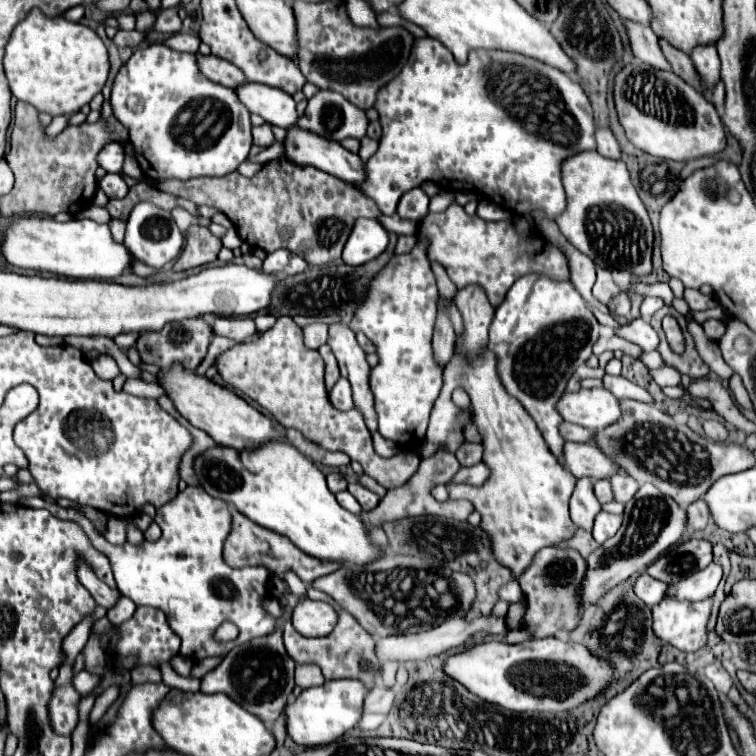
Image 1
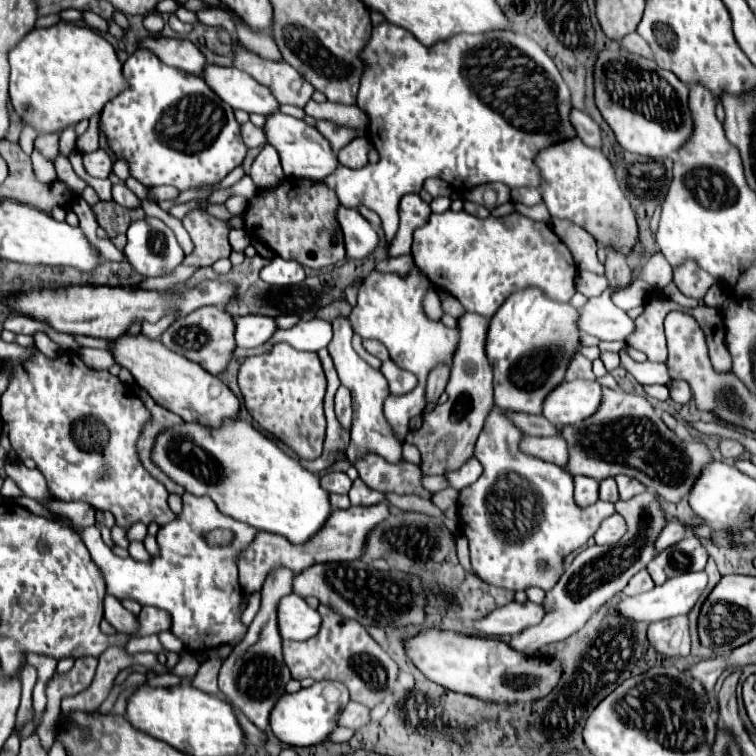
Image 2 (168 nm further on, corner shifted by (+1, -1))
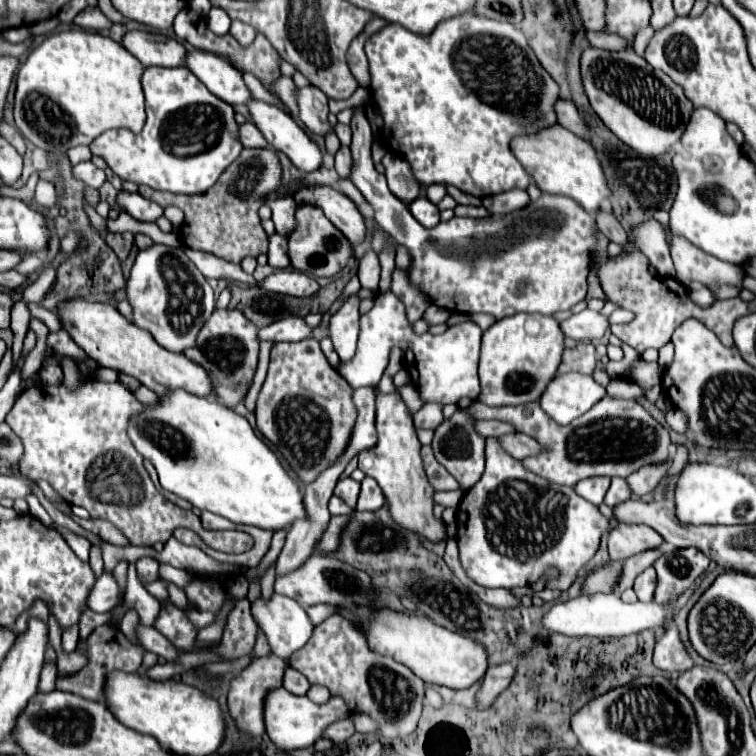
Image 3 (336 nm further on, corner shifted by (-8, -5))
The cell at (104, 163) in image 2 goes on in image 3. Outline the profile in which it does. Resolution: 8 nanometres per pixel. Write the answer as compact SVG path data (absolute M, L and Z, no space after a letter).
M84 161L84 163L78 163L72 167L72 175L82 181L84 185L92 187L92 189L98 189L104 181L106 181L106 175L104 171L100 171L98 167L92 165L92 161Z

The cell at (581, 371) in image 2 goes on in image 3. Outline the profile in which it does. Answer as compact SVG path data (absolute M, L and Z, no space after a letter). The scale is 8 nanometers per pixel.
M578 343L574 349L566 349L558 367L558 373L586 373L592 375L596 367L596 353L592 343Z

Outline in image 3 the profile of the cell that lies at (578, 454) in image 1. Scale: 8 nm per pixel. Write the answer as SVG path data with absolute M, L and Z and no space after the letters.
M506 433L500 439L500 447L510 453L516 459L524 459L528 455L536 455L540 453L540 445L536 441L532 441L532 437L524 435L524 433Z

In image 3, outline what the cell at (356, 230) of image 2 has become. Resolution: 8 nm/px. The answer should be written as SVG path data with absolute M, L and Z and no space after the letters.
M310 185L294 193L298 205L316 205L324 211L324 215L332 221L336 229L340 229L350 243L358 245L366 233L364 219L356 205L340 191L328 185Z

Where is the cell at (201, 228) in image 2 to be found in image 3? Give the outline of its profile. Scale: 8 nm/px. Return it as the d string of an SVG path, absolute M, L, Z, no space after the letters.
M242 149L238 159L220 175L216 185L200 195L182 195L156 191L146 185L138 193L150 201L156 201L162 207L174 205L182 209L184 223L180 225L184 245L190 249L200 249L222 257L232 263L240 263L246 255L258 257L268 251L268 235L262 227L258 209L264 205L264 199L280 189L282 165L278 153L272 149Z

